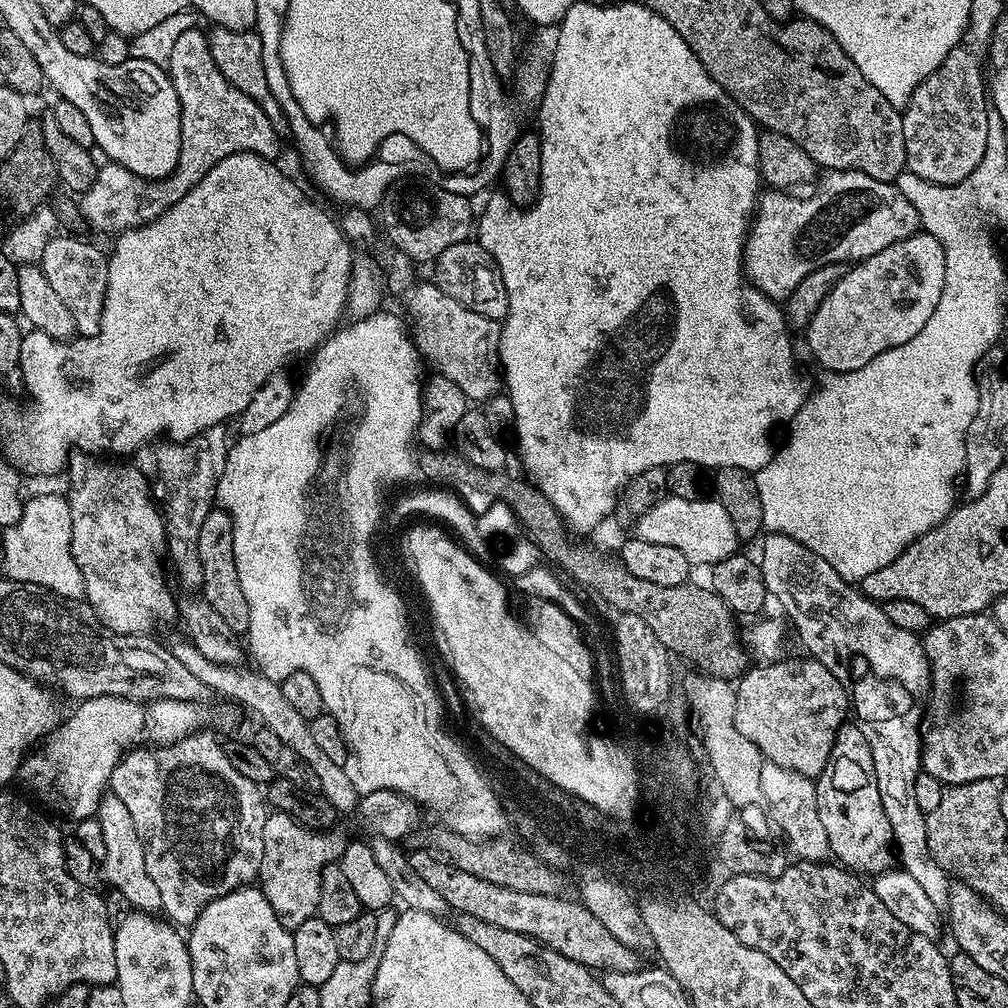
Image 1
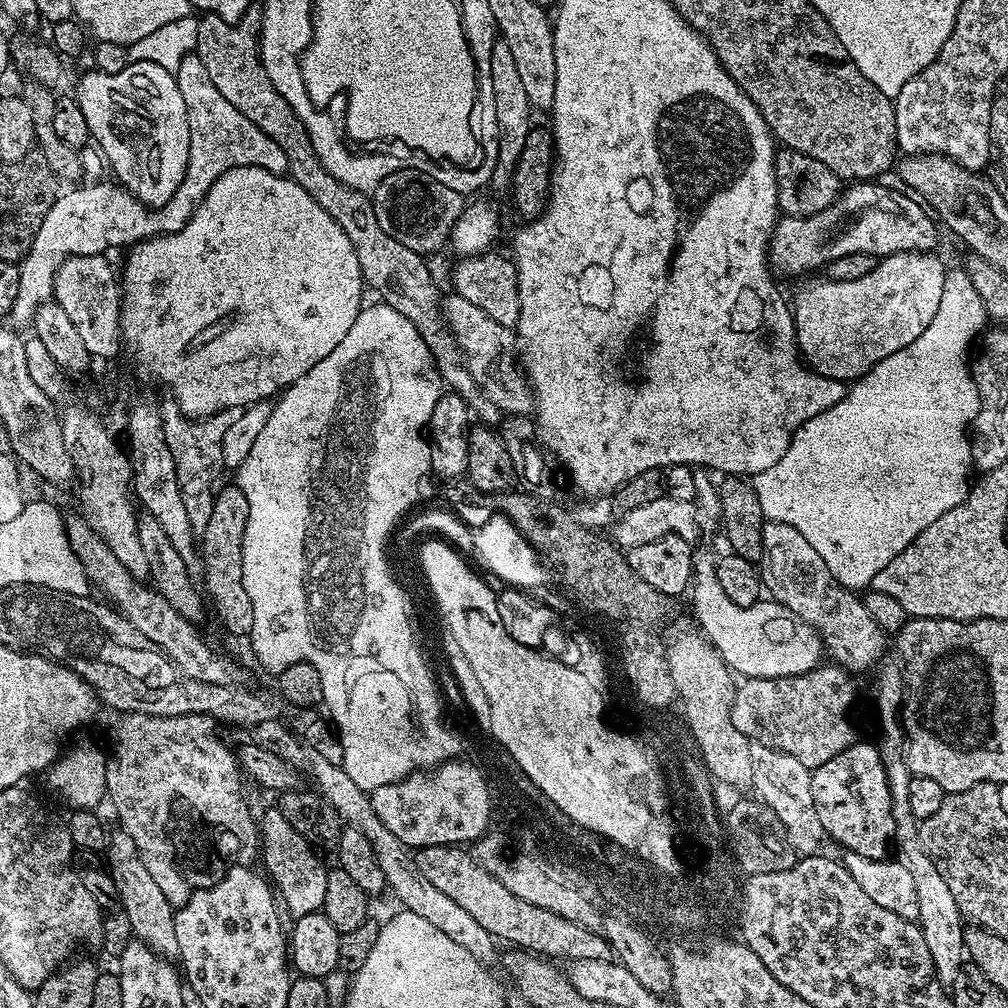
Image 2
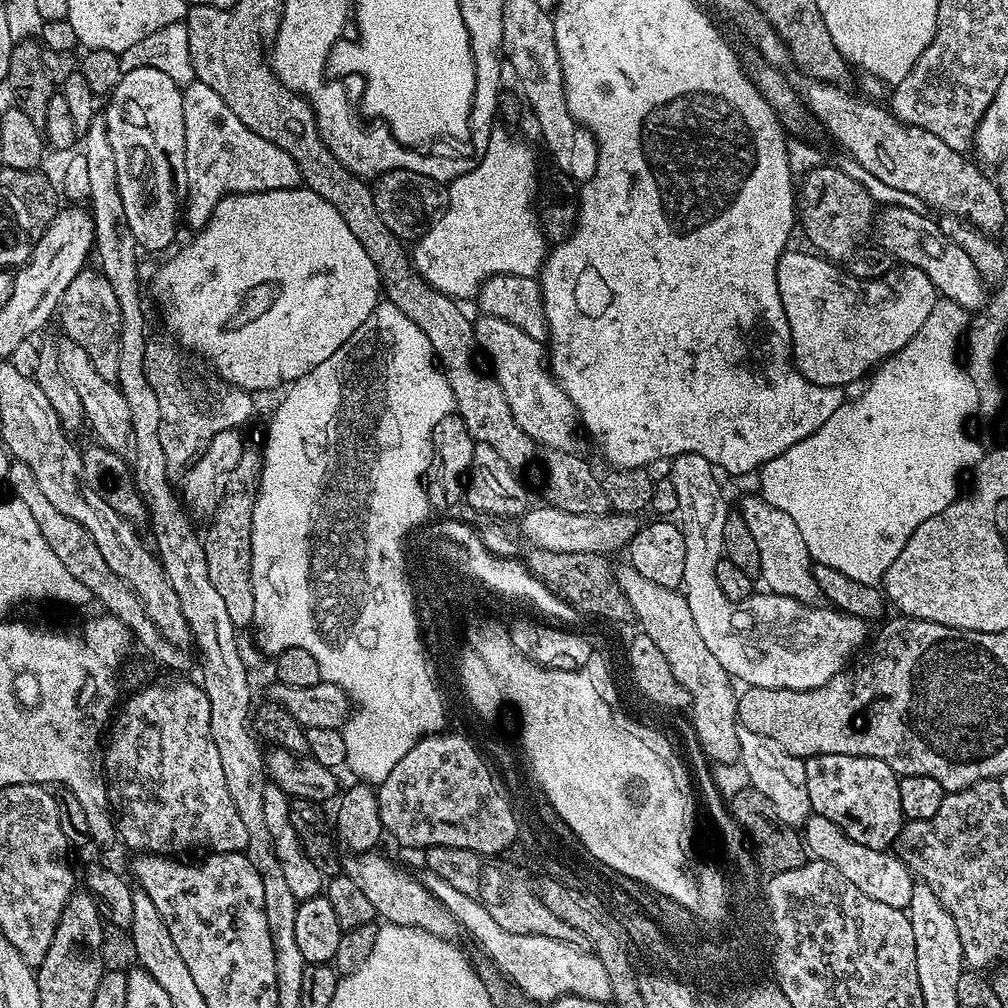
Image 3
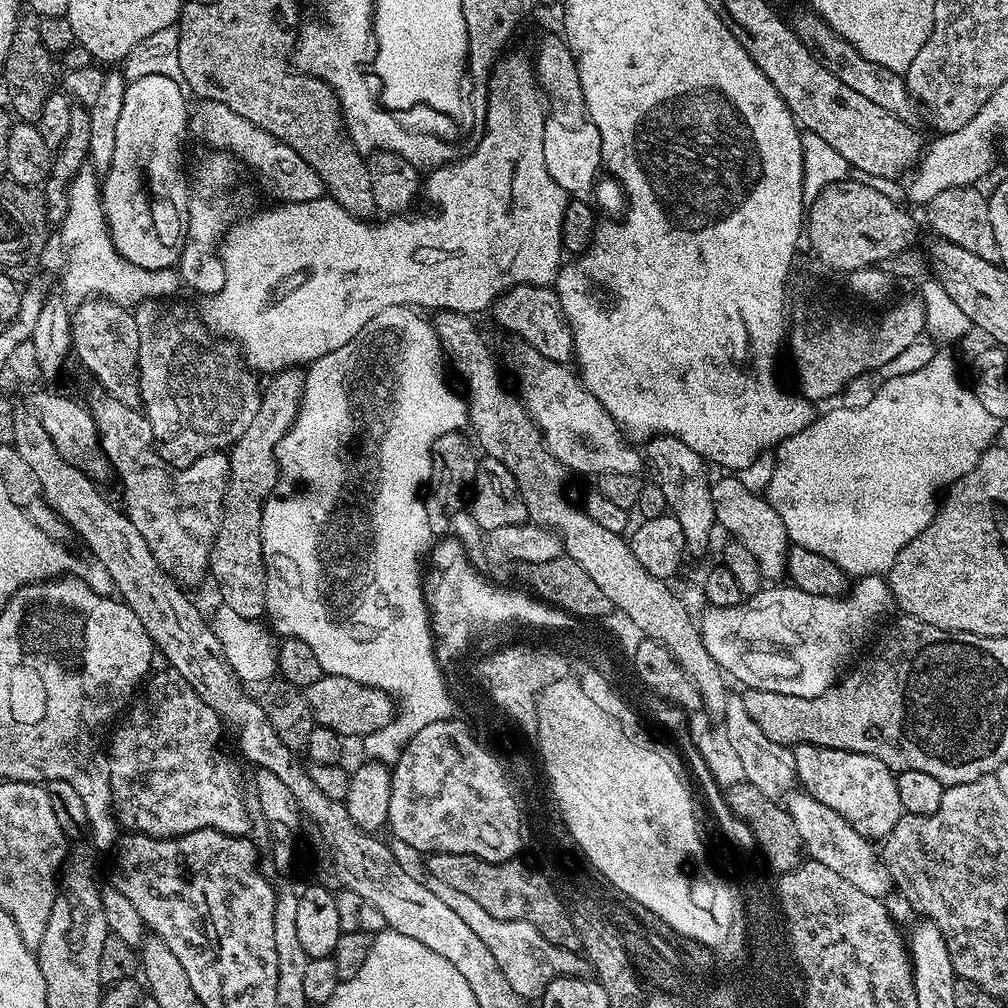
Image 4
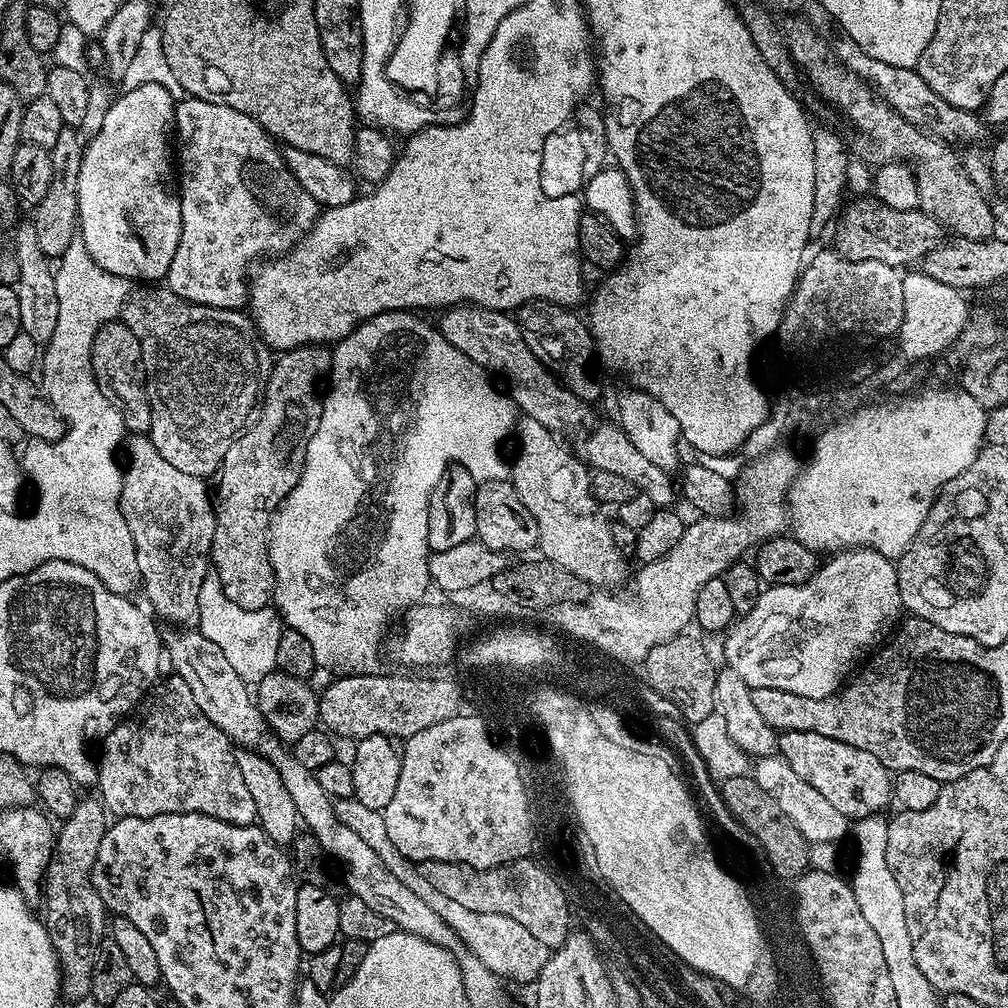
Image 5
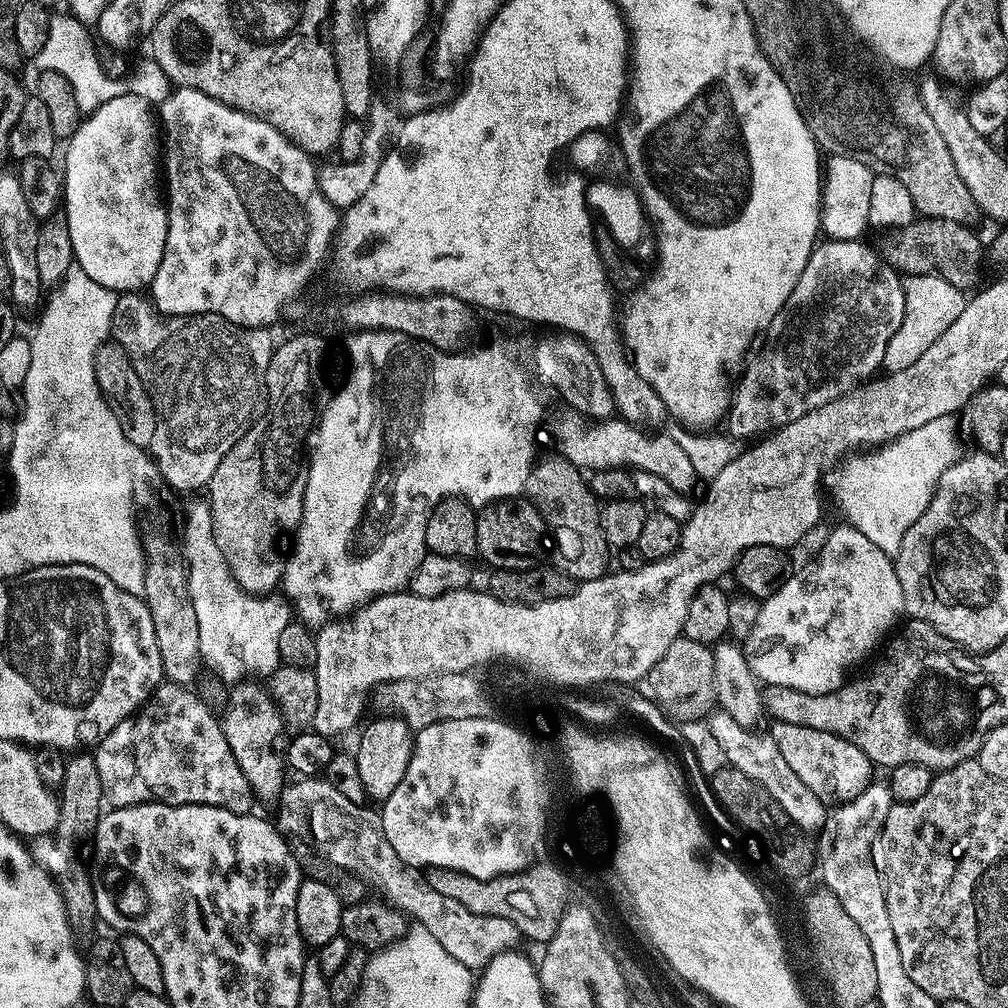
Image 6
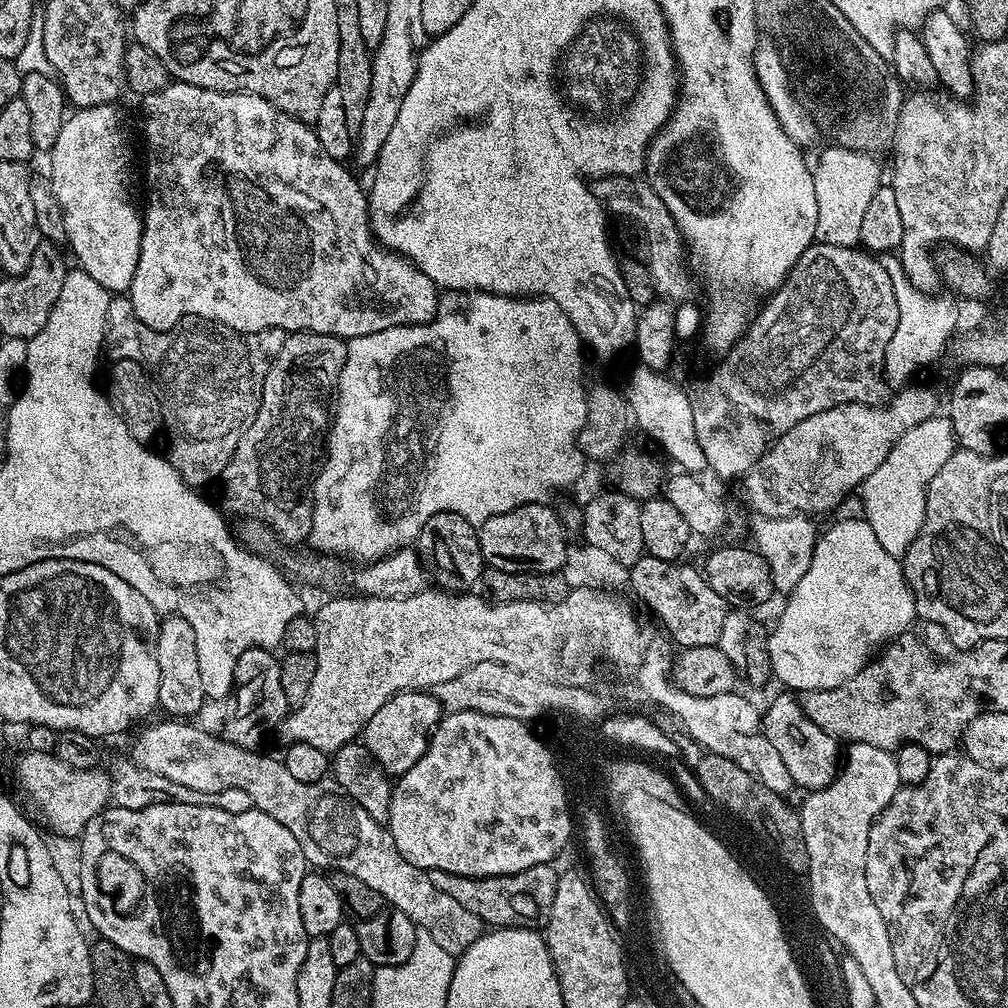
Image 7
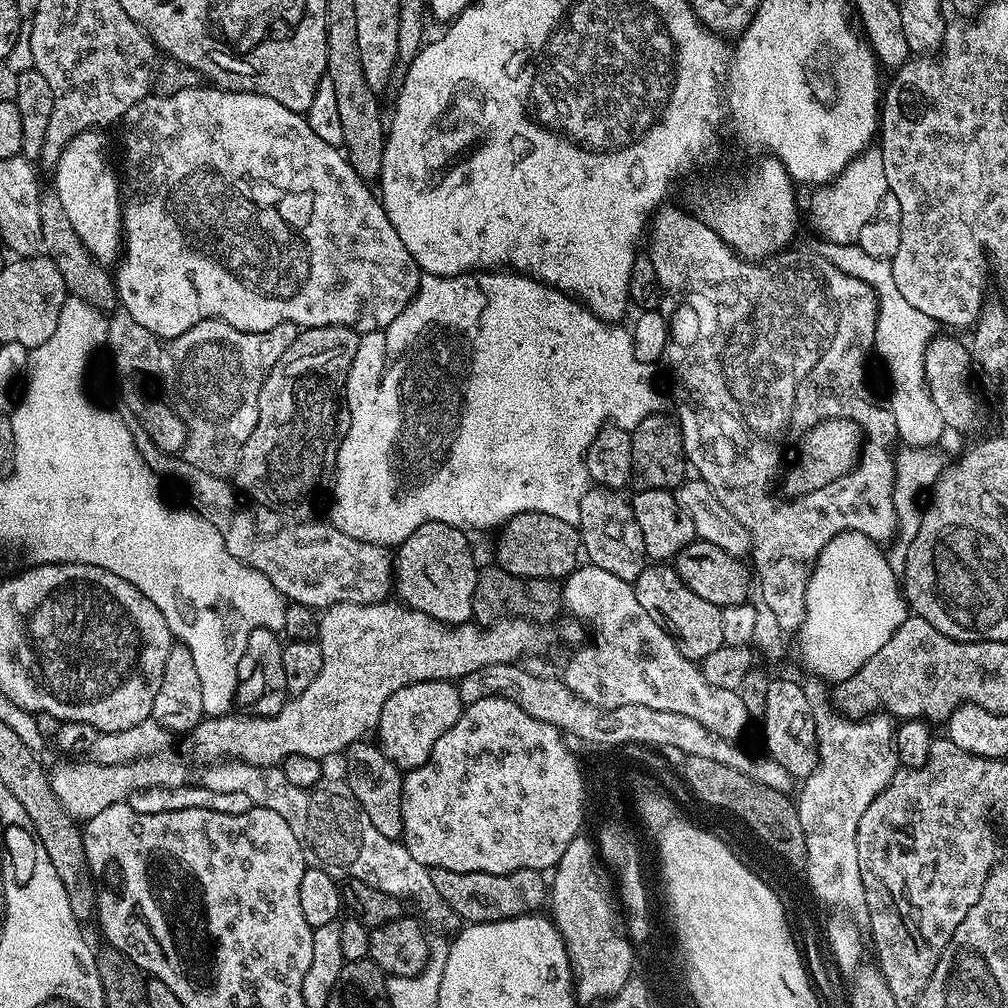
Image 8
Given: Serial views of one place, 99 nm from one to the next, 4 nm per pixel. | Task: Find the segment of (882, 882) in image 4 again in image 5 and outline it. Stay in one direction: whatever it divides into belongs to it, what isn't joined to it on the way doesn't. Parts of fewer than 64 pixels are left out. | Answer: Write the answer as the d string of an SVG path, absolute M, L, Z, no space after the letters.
M779 754L756 760L754 779L758 782L758 786L762 786L762 790L766 790L766 794L770 794L770 798L774 798L774 802L778 802L778 806L782 806L786 818L790 818L790 822L794 822L794 826L802 830L806 842L810 845L811 867L816 870L831 869L832 859L836 856L836 843L850 832L848 817L834 810L834 806L830 806L830 802L826 802L826 798L822 798L822 794L818 794L814 786L810 786L810 782L794 774L794 770L790 770L790 766Z

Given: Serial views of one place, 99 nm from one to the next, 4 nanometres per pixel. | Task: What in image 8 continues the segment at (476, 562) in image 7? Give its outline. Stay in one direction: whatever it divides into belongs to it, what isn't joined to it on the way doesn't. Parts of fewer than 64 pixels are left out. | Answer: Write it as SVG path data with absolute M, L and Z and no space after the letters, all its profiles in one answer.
M426 522L398 545L394 556L394 592L404 601L407 607L420 604L419 612L428 608L425 613L432 620L445 622L468 622L473 619L472 595L476 589L478 563L472 557L472 548L468 545L465 529L455 528L446 522Z

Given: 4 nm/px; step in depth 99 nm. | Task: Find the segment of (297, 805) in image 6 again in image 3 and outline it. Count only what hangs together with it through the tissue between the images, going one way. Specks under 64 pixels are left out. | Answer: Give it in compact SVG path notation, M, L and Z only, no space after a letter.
M427 870L421 871L418 879L438 902L447 909L459 927L469 932L477 944L492 959L492 966L522 994L535 1000L537 1005L548 1006L559 996L581 996L591 1000L611 1001L610 978L595 952L583 948L575 948L566 942L558 942L558 938L546 938L542 934L514 934L510 930L502 930L498 922L482 906L480 900L462 894L462 890L450 886L438 874Z

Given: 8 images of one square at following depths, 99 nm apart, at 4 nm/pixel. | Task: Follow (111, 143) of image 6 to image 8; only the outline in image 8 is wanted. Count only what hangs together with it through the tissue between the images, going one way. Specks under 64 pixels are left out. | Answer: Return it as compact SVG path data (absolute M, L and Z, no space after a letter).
M96 130L80 132L63 145L64 153L56 164L54 191L58 198L62 198L70 226L78 230L78 238L82 238L86 250L90 250L93 258L101 264L108 266L122 252L122 184L116 181L116 172L104 157L100 134Z

